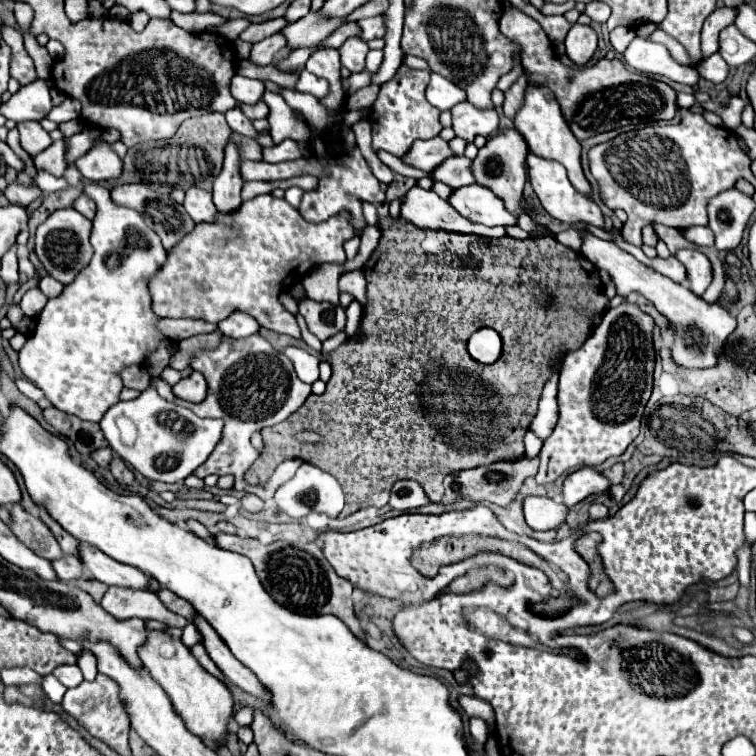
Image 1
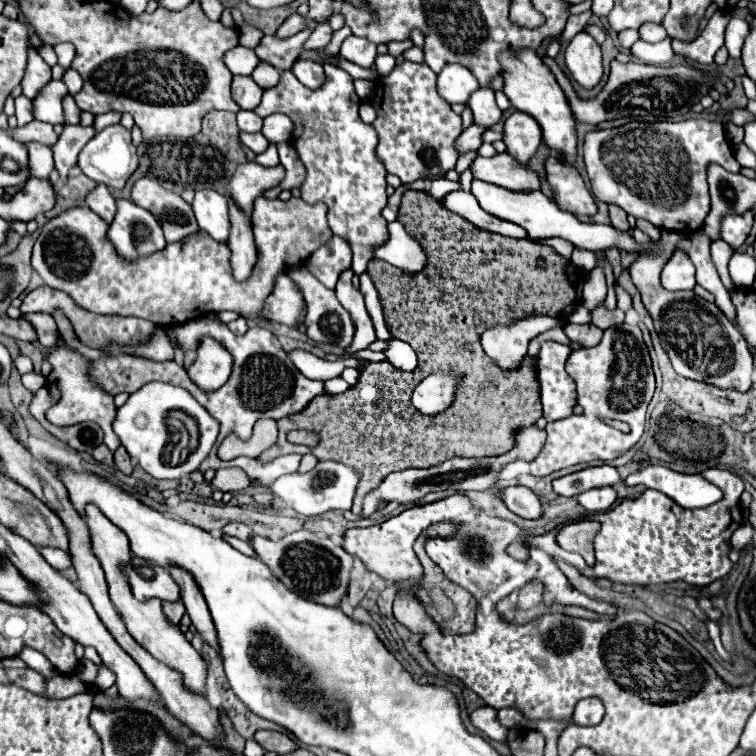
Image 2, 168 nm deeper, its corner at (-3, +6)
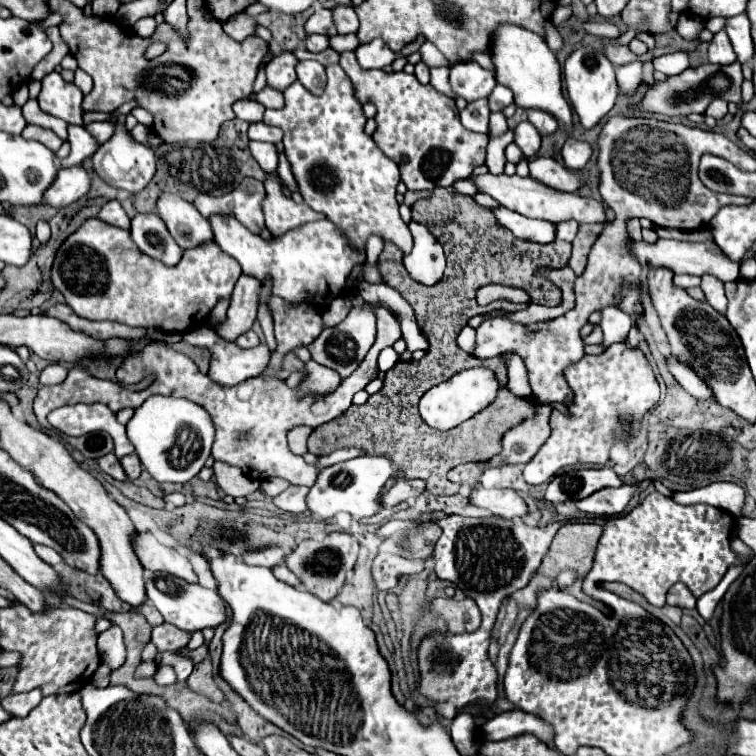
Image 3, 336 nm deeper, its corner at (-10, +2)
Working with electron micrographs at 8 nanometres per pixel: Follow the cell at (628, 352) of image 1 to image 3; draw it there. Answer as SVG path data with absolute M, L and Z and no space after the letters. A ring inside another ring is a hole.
M613 343L597 357L585 355L579 363L565 369L565 379L575 399L573 405L569 405L569 415L553 409L551 437L523 467L525 481L531 485L551 481L553 475L567 465L605 465L613 445L629 445L639 433L643 415L657 405L661 393L647 355L639 347L629 347L627 343ZM625 419L629 419L627 425Z

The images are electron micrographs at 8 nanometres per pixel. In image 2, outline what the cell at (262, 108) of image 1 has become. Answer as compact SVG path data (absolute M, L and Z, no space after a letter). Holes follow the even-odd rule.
M324 63L324 71L326 83L316 91L306 89L292 73L280 73L280 83L264 91L262 103L254 113L260 117L284 113L292 119L294 131L290 145L306 167L306 179L300 185L302 199L306 203L324 201L328 205L328 225L334 235L348 241L354 253L352 271L362 275L374 257L374 249L388 241L388 221L382 217L388 201L388 171L376 155L376 131L358 115L360 99L354 91L354 79L330 63Z

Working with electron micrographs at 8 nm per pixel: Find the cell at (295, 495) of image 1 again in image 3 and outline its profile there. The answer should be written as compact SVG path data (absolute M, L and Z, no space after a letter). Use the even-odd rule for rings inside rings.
M355 457L331 467L319 469L315 485L307 493L307 509L317 519L331 519L339 511L351 513L355 519L371 517L379 511L379 491L385 481L395 473L395 467L387 457Z

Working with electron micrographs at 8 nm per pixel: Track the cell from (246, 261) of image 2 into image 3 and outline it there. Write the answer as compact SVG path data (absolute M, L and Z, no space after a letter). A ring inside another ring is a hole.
M245 273L235 283L231 305L227 311L227 321L217 329L227 341L235 341L241 333L249 331L255 317L257 317L257 303L259 303L259 281L255 277L245 277Z

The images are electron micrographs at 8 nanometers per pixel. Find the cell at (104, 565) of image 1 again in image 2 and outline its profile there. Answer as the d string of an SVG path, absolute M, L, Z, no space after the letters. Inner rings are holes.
M132 559L132 565L128 565L128 579L132 585L132 593L138 601L148 601L152 597L160 599L162 603L174 603L180 601L180 587L170 577L170 573L146 559Z

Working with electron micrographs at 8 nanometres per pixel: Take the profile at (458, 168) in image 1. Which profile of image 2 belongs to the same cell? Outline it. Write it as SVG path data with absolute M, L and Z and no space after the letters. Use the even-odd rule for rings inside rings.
M508 153L490 157L490 159L478 157L470 167L476 179L500 185L508 191L530 193L530 191L540 191L542 187L538 173L528 163L526 165L518 163Z

